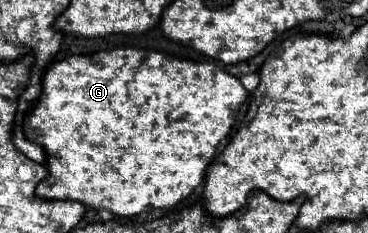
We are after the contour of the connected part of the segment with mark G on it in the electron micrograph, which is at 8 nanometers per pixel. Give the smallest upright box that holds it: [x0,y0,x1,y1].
[23,47,247,217]

